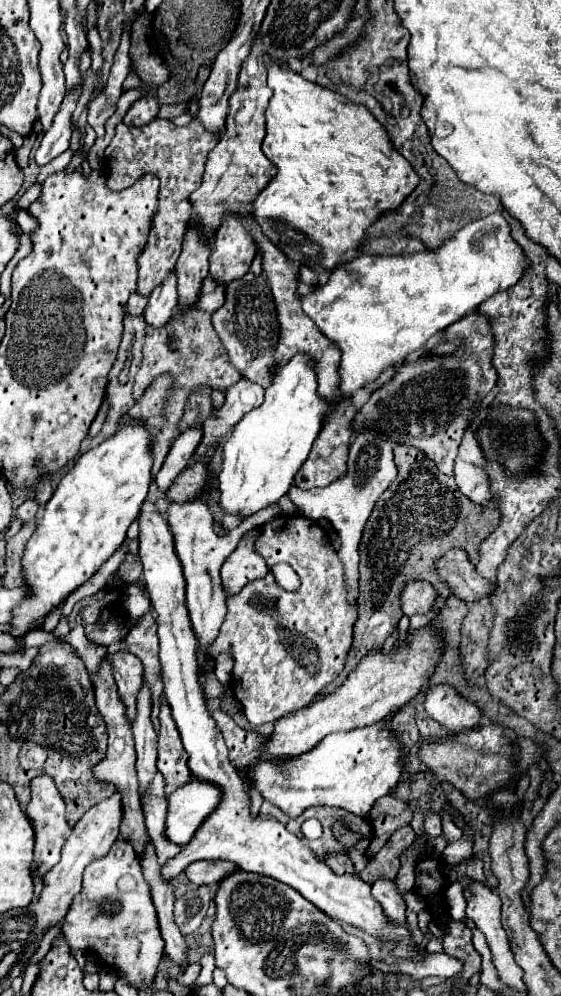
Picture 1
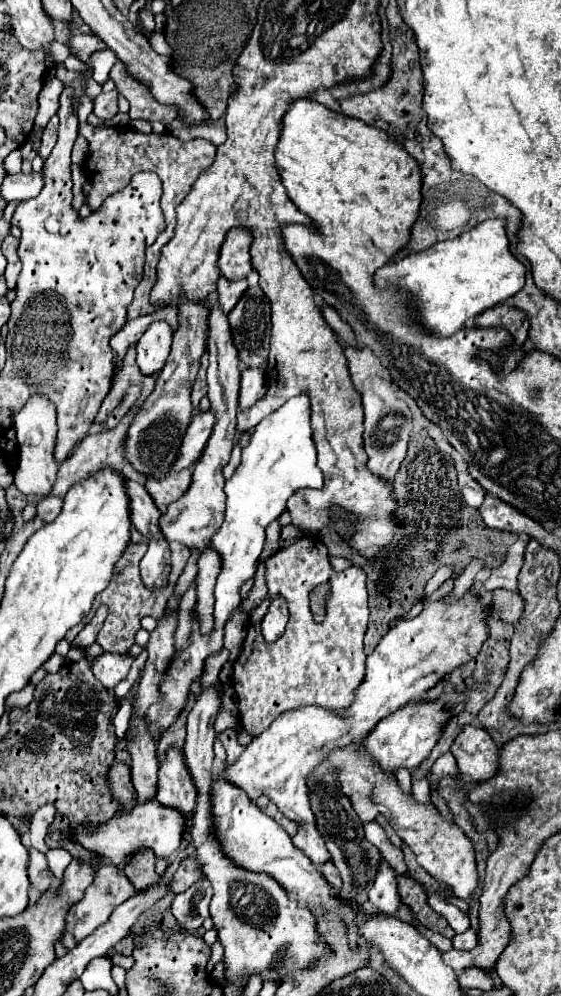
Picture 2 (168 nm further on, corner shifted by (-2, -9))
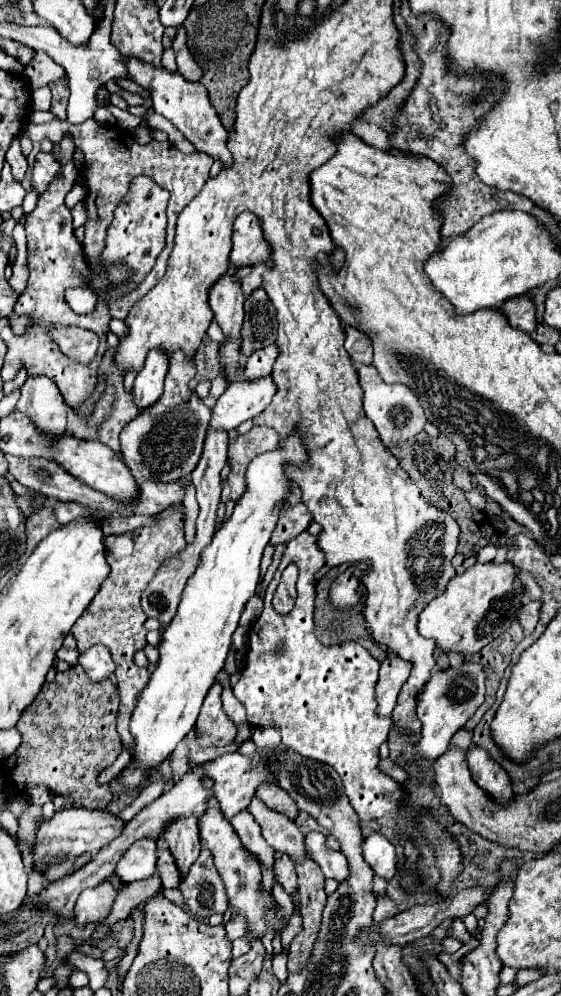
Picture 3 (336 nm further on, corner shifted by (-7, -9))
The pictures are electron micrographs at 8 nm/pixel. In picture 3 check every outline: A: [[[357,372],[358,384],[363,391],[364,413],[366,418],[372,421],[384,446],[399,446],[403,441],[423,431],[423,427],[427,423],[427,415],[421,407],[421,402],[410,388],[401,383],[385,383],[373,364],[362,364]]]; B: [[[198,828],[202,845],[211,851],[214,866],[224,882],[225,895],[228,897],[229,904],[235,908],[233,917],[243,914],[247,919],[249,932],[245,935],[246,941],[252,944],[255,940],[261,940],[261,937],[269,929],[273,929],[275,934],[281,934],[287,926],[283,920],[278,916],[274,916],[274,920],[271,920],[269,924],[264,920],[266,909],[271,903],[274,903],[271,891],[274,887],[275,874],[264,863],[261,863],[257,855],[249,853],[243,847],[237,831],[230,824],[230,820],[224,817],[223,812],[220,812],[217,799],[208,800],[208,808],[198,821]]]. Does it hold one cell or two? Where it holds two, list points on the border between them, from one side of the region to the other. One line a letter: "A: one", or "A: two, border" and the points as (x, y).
A: one
B: two, border (255, 855), (254, 857), (260, 869), (259, 885), (263, 890), (270, 893)

